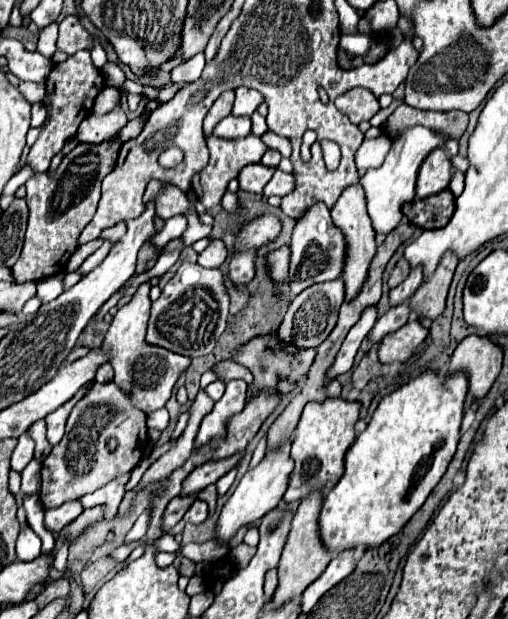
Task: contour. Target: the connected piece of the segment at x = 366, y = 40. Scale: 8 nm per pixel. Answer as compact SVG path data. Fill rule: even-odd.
M363 34L340 35L339 47L352 55L364 55L372 46L373 38Z

